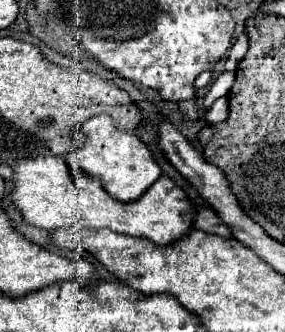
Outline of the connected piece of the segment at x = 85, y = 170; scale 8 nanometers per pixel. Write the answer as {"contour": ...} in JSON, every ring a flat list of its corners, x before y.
{"contour":[[100,114,84,122,80,128,86,134,86,142,78,146,72,154,68,154,70,168,80,176,94,176,102,180,104,190,120,200,120,202,134,202,140,198,162,174,154,154,148,150,148,146,136,138,132,132,120,130,110,116]]}

